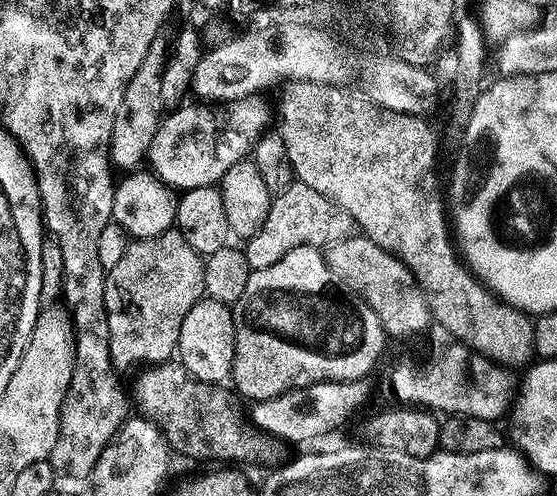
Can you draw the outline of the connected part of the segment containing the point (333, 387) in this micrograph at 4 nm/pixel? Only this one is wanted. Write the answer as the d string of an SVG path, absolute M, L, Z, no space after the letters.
M366 380L362 381L322 381L306 385L300 389L290 389L273 399L254 402L250 406L249 421L254 428L268 433L280 442L315 441L326 433L339 428L351 415L367 401Z

